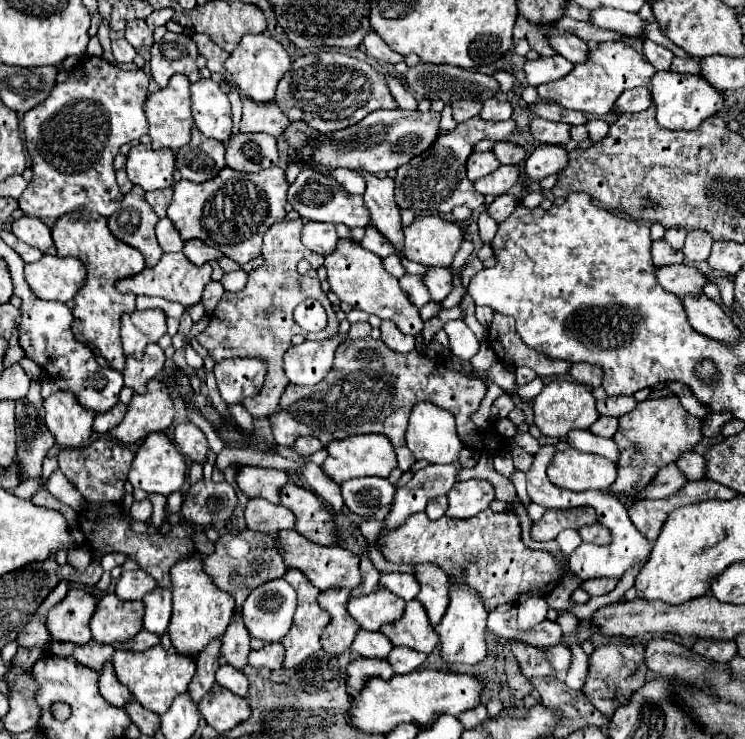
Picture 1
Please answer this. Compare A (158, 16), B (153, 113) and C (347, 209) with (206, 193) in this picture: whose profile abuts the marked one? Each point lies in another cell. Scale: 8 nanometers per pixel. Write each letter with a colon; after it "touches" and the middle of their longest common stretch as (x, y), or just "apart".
A: apart
B: apart
C: touches (287, 192)

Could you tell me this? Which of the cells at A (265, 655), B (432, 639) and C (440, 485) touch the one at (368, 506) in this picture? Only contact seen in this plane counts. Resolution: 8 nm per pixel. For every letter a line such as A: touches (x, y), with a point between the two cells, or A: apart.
A: apart
B: apart
C: touches (393, 497)

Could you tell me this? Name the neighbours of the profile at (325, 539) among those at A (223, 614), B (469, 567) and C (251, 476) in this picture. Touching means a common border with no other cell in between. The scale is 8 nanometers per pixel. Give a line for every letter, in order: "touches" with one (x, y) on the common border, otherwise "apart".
A: apart
B: apart
C: touches (279, 491)

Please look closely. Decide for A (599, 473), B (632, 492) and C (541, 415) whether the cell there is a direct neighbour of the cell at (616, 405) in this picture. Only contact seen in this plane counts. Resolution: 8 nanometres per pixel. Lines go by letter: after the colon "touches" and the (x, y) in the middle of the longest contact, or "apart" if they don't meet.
A: apart
B: touches (628, 412)
C: touches (596, 409)

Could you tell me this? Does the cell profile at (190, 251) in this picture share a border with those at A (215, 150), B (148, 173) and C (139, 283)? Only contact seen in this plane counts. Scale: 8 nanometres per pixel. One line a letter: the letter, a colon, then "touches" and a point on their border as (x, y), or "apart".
A: apart
B: apart
C: touches (191, 261)

